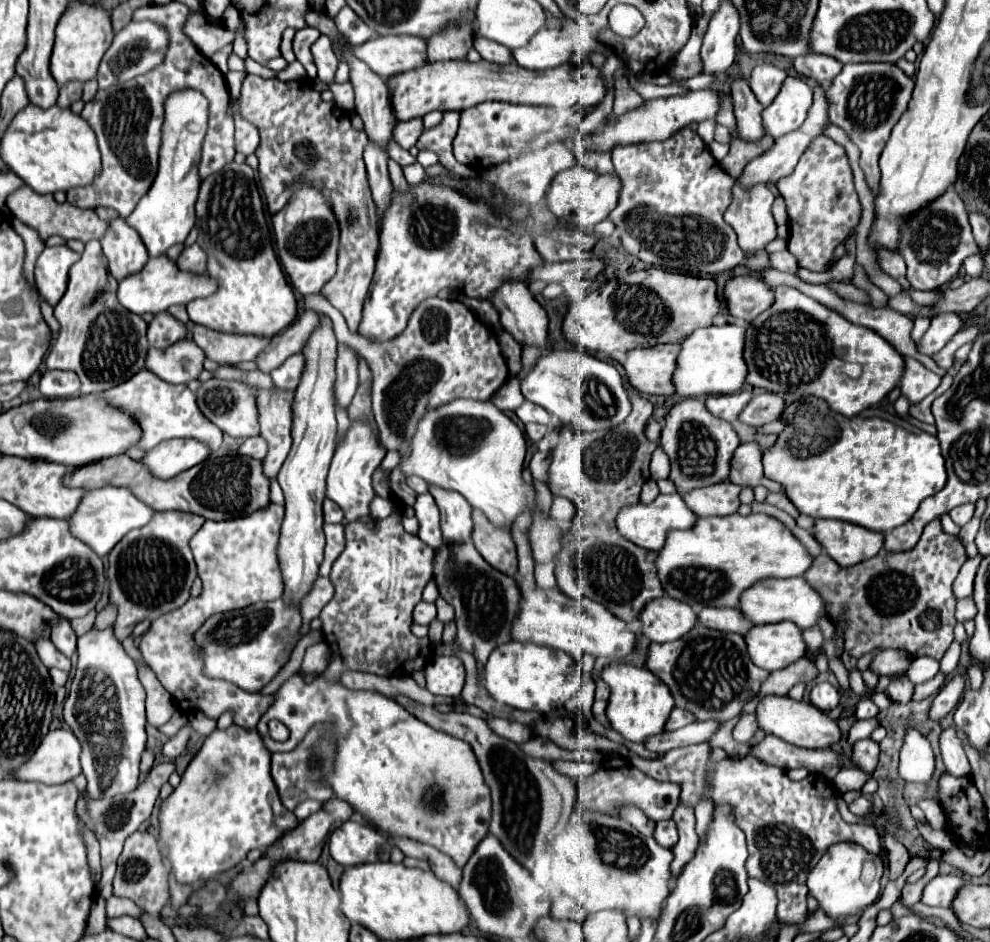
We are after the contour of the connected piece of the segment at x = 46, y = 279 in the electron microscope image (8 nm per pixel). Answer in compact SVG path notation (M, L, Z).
M66 245L60 247L46 247L38 261L36 261L36 287L40 291L40 295L52 305L56 307L60 297L66 291L68 285L68 271L70 267L80 259L78 253L74 253L72 249L68 249Z

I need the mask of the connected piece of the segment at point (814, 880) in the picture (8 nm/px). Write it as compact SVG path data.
M836 843L830 845L824 857L808 875L808 891L818 899L818 905L830 915L840 919L842 923L852 915L858 915L862 909L872 905L880 893L880 877L884 871L884 861L868 853L860 845Z

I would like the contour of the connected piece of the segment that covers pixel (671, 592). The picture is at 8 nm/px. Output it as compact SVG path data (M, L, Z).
M764 513L750 515L726 515L726 517L698 517L694 529L668 533L668 541L664 549L660 549L656 557L656 569L660 583L664 585L664 593L672 599L688 603L694 611L700 611L704 605L708 607L736 607L738 597L744 589L764 577L798 577L812 565L812 557L804 549L804 545L774 517Z

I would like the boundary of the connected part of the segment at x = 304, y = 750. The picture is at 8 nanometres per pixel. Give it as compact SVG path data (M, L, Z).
M314 725L306 733L304 741L300 741L300 745L292 749L292 753L272 753L272 777L286 809L294 811L294 807L304 799L318 799L320 803L324 803L334 795L328 785L320 785L320 777L324 777L324 773L332 773L332 753L334 745L330 725Z

